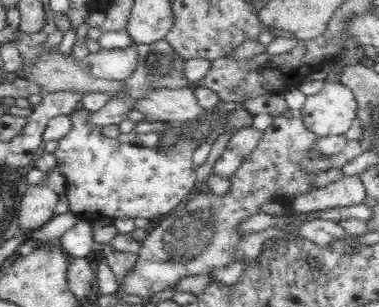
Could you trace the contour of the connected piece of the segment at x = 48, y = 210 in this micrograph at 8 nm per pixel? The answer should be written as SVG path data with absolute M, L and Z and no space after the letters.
M45 183L35 187L29 186L27 195L23 197L23 203L21 203L21 209L18 212L20 223L18 236L24 236L48 224L56 216L54 211L59 196Z

